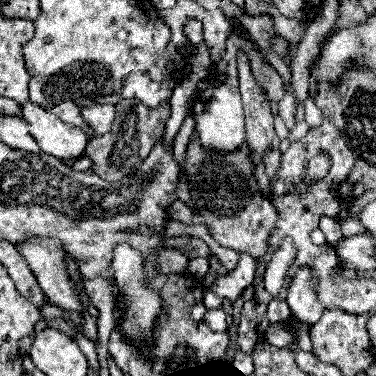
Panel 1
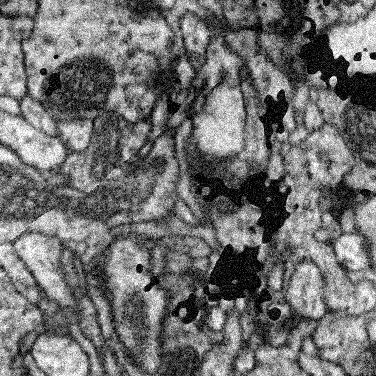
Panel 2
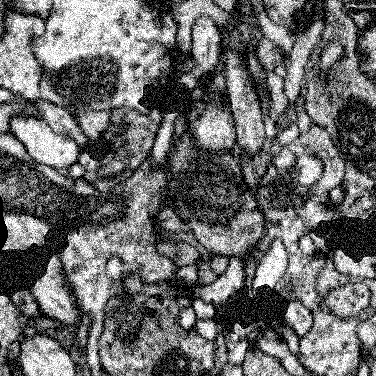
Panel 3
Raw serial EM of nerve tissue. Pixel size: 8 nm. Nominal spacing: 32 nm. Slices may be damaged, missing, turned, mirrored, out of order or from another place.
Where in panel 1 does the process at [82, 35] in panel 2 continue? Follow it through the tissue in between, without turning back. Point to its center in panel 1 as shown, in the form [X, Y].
[96, 51]

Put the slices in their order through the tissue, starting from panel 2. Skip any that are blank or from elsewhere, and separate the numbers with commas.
2, 1, 3

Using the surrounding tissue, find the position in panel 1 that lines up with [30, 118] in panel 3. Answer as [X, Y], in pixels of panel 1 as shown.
[21, 125]

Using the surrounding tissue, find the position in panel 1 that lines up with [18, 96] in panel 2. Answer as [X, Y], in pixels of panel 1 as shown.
[19, 96]

